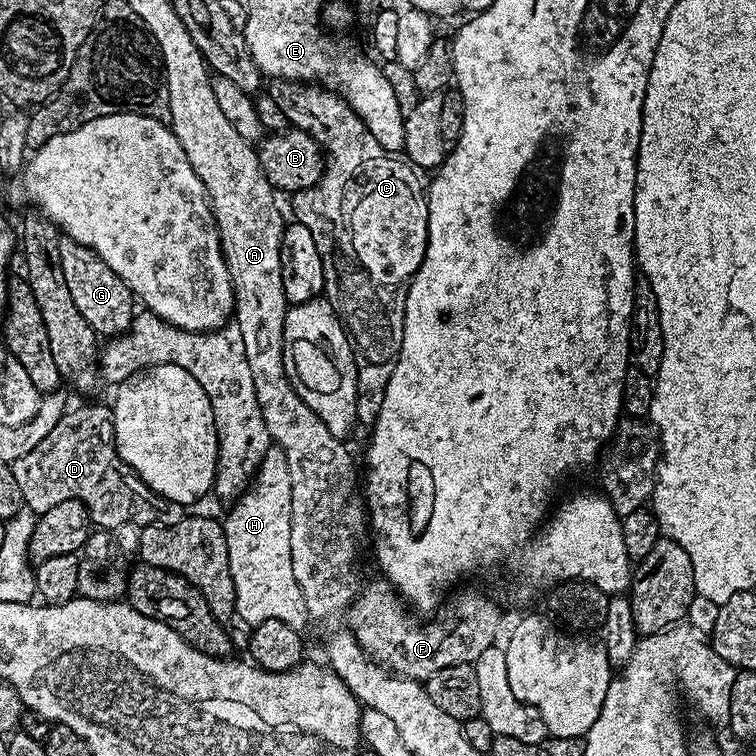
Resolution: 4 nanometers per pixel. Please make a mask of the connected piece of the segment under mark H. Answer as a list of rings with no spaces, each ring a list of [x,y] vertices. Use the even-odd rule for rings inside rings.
[[[269,448],[266,458],[256,471],[256,478],[248,488],[231,505],[228,517],[223,517],[226,534],[226,550],[230,558],[230,578],[234,578],[234,594],[236,595],[236,614],[250,625],[255,626],[267,620],[286,622],[286,626],[297,630],[309,623],[306,602],[302,590],[294,578],[294,562],[290,552],[290,518],[292,514],[292,495],[290,494],[290,470],[286,466],[286,458],[279,448]]]

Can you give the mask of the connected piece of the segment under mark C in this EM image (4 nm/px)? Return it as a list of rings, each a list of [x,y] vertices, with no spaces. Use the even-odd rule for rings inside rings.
[[[273,79],[266,92],[274,98],[279,109],[286,114],[291,127],[308,132],[324,149],[326,163],[320,181],[312,188],[291,193],[295,223],[306,226],[314,234],[318,254],[322,258],[325,299],[336,311],[336,317],[344,324],[344,330],[352,342],[356,363],[356,419],[362,425],[376,423],[378,410],[382,410],[382,398],[386,398],[386,386],[394,374],[394,366],[402,350],[404,315],[409,281],[422,266],[422,258],[428,245],[428,197],[425,185],[420,185],[417,169],[399,155],[378,146],[378,138],[366,130],[362,118],[335,91],[323,92],[312,82],[293,82]]]

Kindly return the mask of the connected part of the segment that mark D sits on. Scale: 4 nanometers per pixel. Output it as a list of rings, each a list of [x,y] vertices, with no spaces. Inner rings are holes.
[[[92,404],[89,408],[76,408],[65,411],[54,430],[46,435],[30,453],[12,462],[12,473],[18,481],[18,490],[22,490],[24,507],[37,514],[50,510],[50,506],[58,506],[58,502],[81,500],[88,507],[89,521],[100,530],[117,530],[127,524],[133,524],[136,530],[151,524],[173,524],[182,522],[185,509],[178,502],[166,500],[150,490],[146,482],[122,458],[116,449],[116,435],[112,429],[112,409],[100,404]]]

